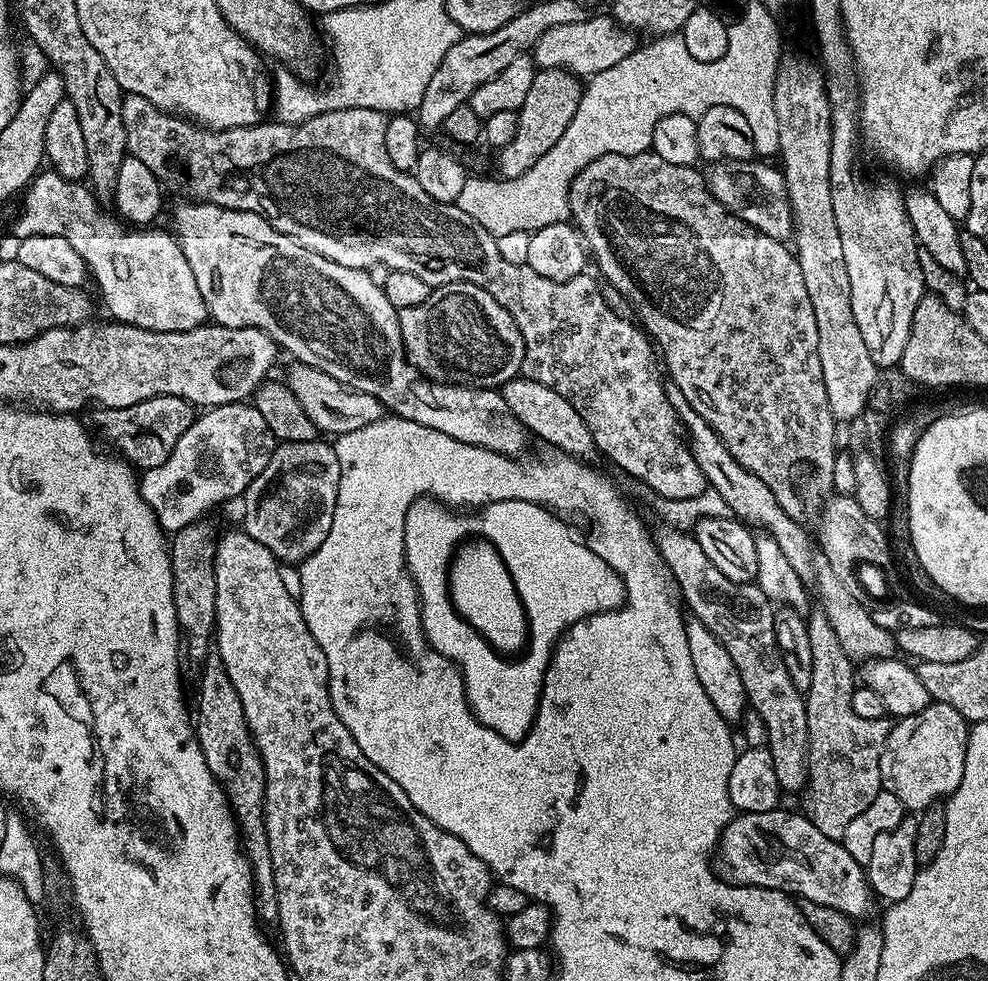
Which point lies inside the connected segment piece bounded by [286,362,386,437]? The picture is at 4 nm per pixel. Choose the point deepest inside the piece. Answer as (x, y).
(333, 407)

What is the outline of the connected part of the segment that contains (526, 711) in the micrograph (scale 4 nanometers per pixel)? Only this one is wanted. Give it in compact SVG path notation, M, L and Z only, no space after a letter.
M421 498L415 500L406 514L406 562L408 573L416 584L416 593L420 595L420 617L424 627L424 637L432 645L438 654L450 658L456 663L464 674L464 693L468 699L468 706L472 713L481 720L486 727L494 730L499 736L507 740L518 741L532 729L536 720L536 707L540 705L540 692L544 689L544 675L548 664L552 660L552 652L556 648L564 631L574 622L578 622L587 616L593 616L599 612L608 612L612 608L619 608L625 603L624 582L610 565L608 565L597 552L590 551L587 543L583 544L574 533L564 532L560 529L561 517L555 511L541 508L534 502L525 500L504 500L504 532L516 540L516 544L524 544L524 548L516 548L516 556L524 552L524 568L516 568L516 572L544 572L544 576L552 576L552 580L544 580L544 588L520 588L524 596L518 596L528 608L526 612L532 618L532 632L534 632L534 644L532 644L532 656L530 662L522 664L506 664L498 662L494 654L482 644L482 640L466 626L462 624L450 610L446 600L446 588L450 582L450 548L452 542L458 540L458 536L464 534L464 524L470 522L467 514L460 510L453 510L445 506L435 498Z

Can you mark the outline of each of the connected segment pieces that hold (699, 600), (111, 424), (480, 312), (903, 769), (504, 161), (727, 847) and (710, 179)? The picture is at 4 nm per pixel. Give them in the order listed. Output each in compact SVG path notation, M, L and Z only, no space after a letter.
M668 526L655 537L656 547L664 559L668 571L686 605L687 611L695 619L702 622L722 646L734 658L734 666L738 666L738 675L742 677L742 686L746 686L748 707L751 711L761 715L762 722L766 722L768 742L766 747L774 758L774 774L778 774L778 782L785 793L799 793L808 782L808 727L806 726L806 706L804 705L805 693L795 688L783 665L782 654L779 653L778 642L775 640L774 605L766 594L762 594L760 585L753 582L743 584L726 578L720 570L706 556L702 546L696 541L695 535L688 536L683 527Z
M155 396L146 398L134 406L100 408L92 416L91 427L97 433L100 431L117 448L113 449L129 464L137 469L147 470L154 466L162 466L162 462L170 458L174 446L178 446L178 438L186 434L197 415L197 409L187 400L173 396Z
M474 282L433 287L422 306L399 309L404 355L429 380L499 389L521 375L524 339L497 297Z
M929 702L926 706L926 710L922 710L918 714L913 716L901 716L893 723L890 734L886 738L886 746L882 750L882 758L880 759L880 786L883 791L894 794L894 798L898 798L898 802L902 802L902 806L905 810L912 814L919 814L928 808L932 804L937 803L941 798L947 798L951 796L954 790L958 790L958 782L962 782L962 770L966 766L966 746L968 745L968 730L970 724L964 720L962 714L958 710L954 709L948 704L939 704L935 702Z
M542 68L537 71L534 82L530 82L530 90L526 93L526 102L522 102L516 113L516 136L510 138L506 147L498 152L499 175L503 179L513 180L526 174L526 170L530 170L530 166L534 166L534 162L538 162L538 158L542 158L542 154L546 154L546 150L550 150L550 146L554 146L554 142L566 134L566 126L570 126L570 120L578 110L581 93L581 81L565 68Z
M779 808L733 815L716 847L716 875L728 884L773 888L801 901L834 906L850 918L862 915L874 901L865 865L850 858L843 842L826 838L807 816L796 812Z
M755 159L721 160L713 163L709 167L712 169L706 172L708 189L722 207L746 223L752 224L754 230L775 240L786 242L793 237L795 229L792 204L789 202L783 171L775 165L772 167L766 164L769 163L757 162Z

